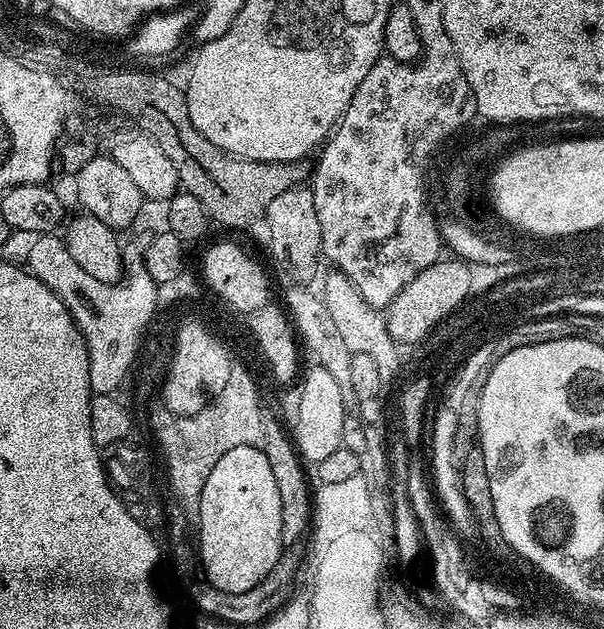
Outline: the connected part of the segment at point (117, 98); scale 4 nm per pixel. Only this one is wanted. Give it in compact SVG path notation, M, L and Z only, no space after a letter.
M141 75L105 77L97 81L92 91L100 99L128 110L145 127L143 133L160 144L164 156L176 167L181 189L196 196L204 204L207 214L222 226L250 226L263 217L268 204L288 189L301 187L308 178L305 161L298 162L253 162L237 158L204 140L192 124L188 111L183 107L181 94L157 78Z

